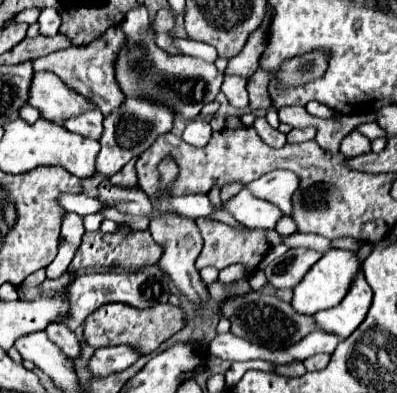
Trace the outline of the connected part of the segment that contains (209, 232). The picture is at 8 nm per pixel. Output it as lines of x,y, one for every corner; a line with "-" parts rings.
204,217
204,219
196,219
196,225
204,237
204,249
196,261
196,267
202,269
206,265
212,265
216,269
224,269
232,263
242,263
250,269
258,267
258,263
262,261
262,257
268,253
270,245
264,237
264,231
260,229
250,229
250,231
236,231
232,227
228,227
226,223
220,223
220,221
214,221
210,217

